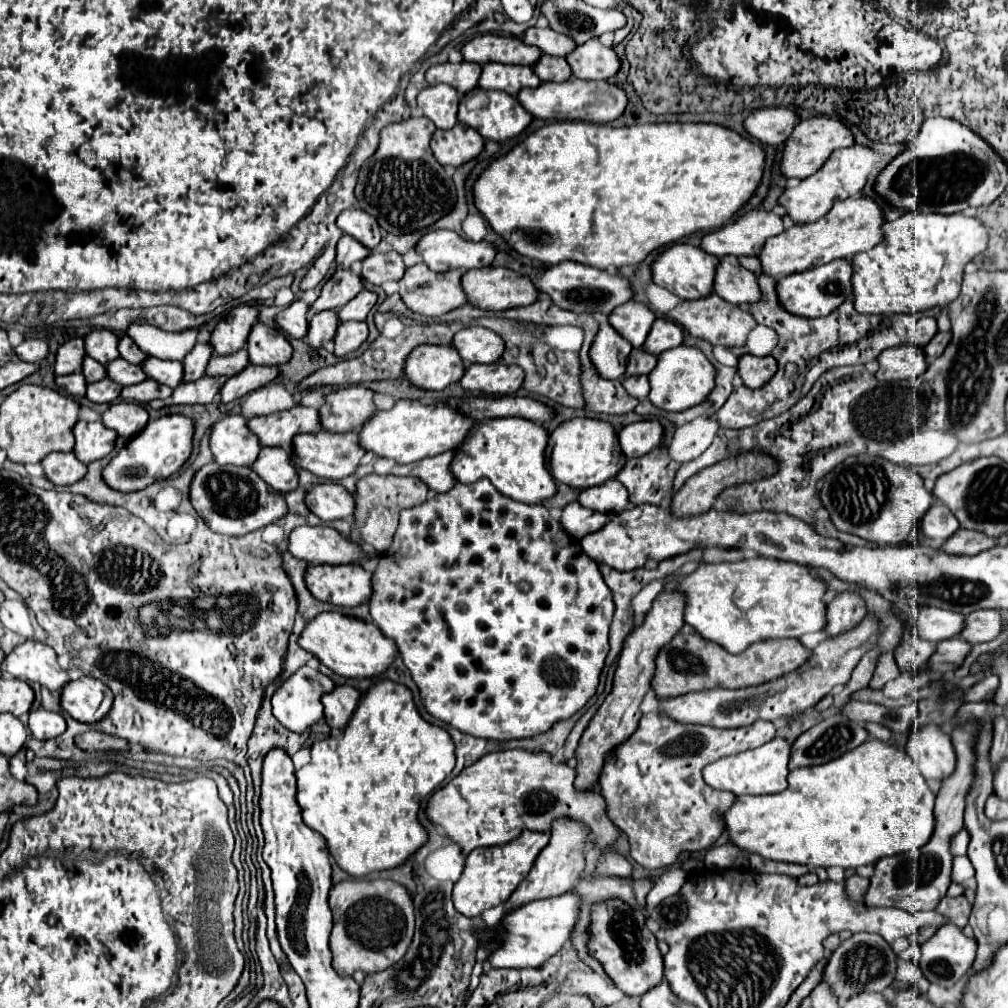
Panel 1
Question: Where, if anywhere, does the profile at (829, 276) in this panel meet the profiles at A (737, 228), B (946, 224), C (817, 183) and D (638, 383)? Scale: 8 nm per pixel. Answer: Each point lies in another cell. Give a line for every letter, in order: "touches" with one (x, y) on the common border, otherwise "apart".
A: apart
B: touches (851, 278)
C: apart
D: apart

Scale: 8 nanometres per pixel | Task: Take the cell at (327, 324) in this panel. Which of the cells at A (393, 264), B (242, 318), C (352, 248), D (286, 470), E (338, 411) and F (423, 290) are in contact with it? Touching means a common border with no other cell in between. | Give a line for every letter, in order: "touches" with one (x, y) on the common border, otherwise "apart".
A: apart
B: apart
C: apart
D: apart
E: apart
F: apart

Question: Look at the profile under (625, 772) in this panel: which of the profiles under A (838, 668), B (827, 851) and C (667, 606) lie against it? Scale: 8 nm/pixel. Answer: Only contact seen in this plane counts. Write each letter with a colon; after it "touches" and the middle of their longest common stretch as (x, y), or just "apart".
A: touches (755, 721)
B: touches (725, 811)
C: touches (629, 738)

